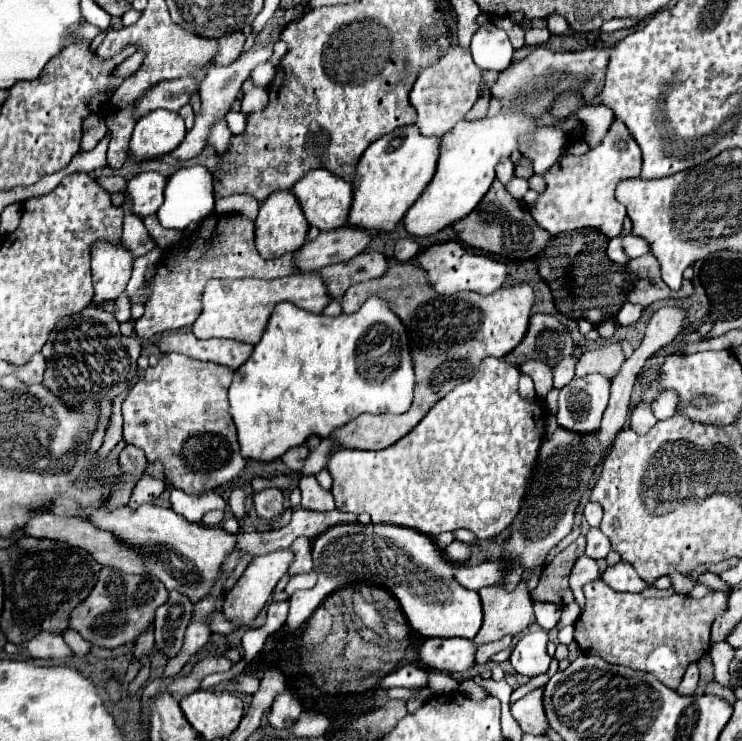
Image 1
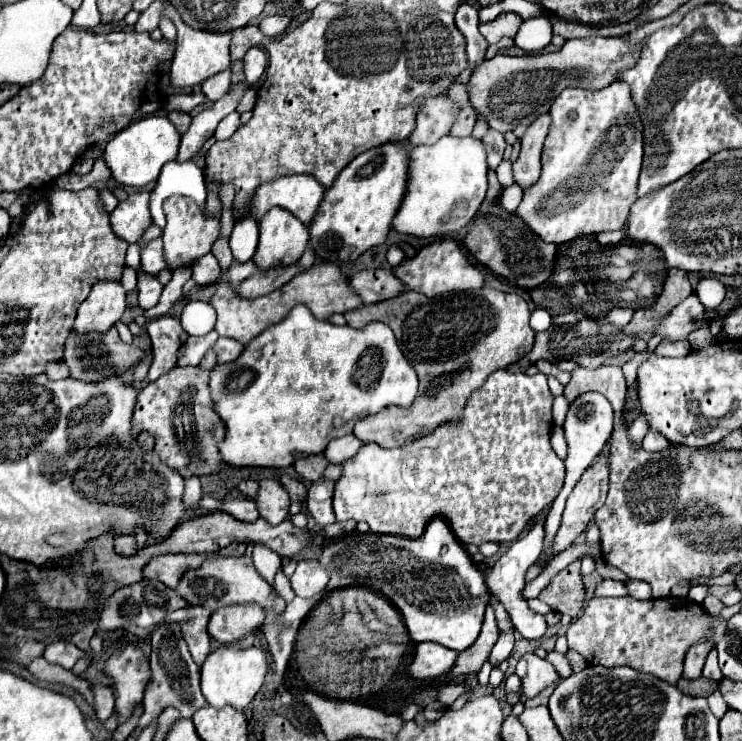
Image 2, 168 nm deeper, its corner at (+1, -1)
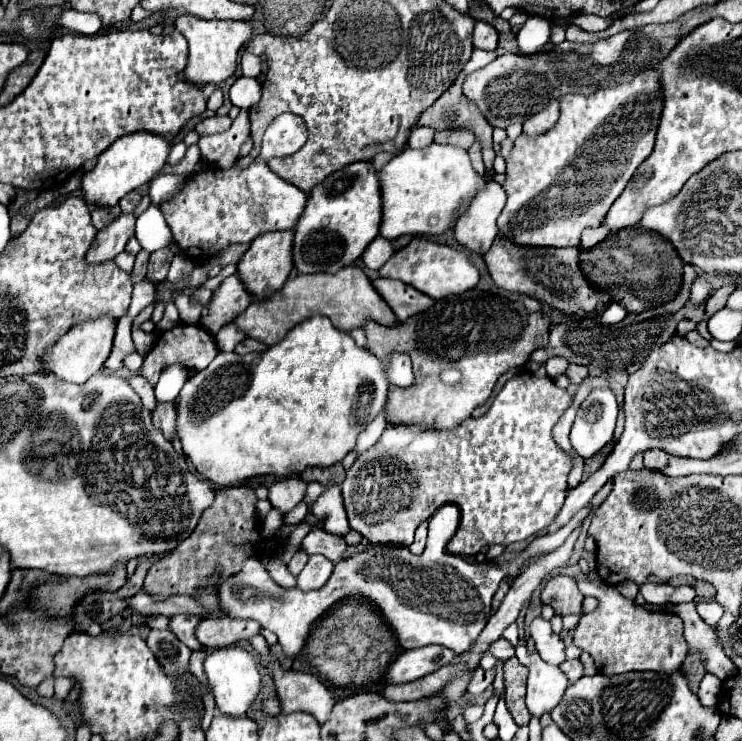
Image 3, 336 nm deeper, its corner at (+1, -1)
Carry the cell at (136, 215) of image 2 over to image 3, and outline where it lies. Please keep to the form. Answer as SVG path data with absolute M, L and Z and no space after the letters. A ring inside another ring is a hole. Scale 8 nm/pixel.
M124 213L114 223L100 229L96 233L92 247L86 253L86 263L96 265L102 261L114 259L120 251L124 251L128 239L134 235L134 223L136 223L136 217L132 213L130 215Z

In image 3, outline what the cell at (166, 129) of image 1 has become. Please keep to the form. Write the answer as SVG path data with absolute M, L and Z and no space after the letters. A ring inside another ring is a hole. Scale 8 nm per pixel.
M132 133L120 137L112 147L108 147L98 159L92 171L82 175L80 193L86 205L94 207L114 207L126 193L148 183L164 165L170 153L170 143L154 133Z

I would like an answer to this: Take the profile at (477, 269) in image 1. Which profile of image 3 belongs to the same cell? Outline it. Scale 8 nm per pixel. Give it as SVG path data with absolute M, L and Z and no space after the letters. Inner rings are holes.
M414 237L404 249L396 251L392 259L378 271L380 277L398 279L406 285L412 285L414 289L426 293L432 299L444 299L448 295L460 295L462 291L468 291L476 287L478 283L478 269L468 261L468 257L448 245L440 245L434 241L428 241L424 237Z

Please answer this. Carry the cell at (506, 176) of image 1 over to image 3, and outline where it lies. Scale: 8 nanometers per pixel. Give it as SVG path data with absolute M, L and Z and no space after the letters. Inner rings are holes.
M474 49L474 53L472 53L472 57L470 57L470 61L466 63L466 67L464 67L464 73L472 73L472 71L476 71L476 69L482 69L484 65L488 65L490 61L494 61L498 55L496 55L496 51L486 51L486 49Z

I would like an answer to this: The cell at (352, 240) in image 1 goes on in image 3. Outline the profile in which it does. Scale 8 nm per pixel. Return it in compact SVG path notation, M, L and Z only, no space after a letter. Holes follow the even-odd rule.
M238 275L226 277L218 289L214 291L210 303L208 303L208 315L204 319L204 327L216 335L220 331L222 325L230 323L236 315L244 313L246 307L250 305L250 295L244 287L244 283L240 281Z

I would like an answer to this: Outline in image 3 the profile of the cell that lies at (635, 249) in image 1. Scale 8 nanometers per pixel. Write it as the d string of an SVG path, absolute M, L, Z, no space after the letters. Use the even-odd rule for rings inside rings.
M596 227L596 229L588 229L588 231L582 231L580 235L580 247L582 249L592 249L594 245L598 245L600 241L604 241L604 237L608 235L608 229L606 227Z

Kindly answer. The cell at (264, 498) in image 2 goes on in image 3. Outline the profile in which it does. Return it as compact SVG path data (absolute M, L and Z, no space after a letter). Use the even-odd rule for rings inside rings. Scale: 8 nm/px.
M288 477L270 487L268 499L272 507L280 509L282 513L288 513L294 509L306 495L306 483L300 477Z

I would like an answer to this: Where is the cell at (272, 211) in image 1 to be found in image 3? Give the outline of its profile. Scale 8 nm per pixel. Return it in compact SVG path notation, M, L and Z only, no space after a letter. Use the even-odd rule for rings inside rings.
M276 231L276 233L264 233L258 239L252 241L250 249L242 255L238 261L238 273L240 281L248 287L248 293L254 301L264 301L272 297L280 287L284 287L288 275L292 271L292 231Z

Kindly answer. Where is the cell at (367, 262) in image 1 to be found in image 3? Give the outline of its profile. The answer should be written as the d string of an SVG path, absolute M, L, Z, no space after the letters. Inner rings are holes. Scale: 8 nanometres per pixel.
M380 277L374 281L374 287L384 297L384 301L392 307L392 311L396 313L400 321L410 319L412 315L418 315L420 311L426 311L434 303L432 297L416 291L414 287L408 287L402 281Z

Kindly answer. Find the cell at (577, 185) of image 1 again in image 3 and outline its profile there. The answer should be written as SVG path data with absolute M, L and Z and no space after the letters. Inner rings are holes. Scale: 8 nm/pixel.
M648 69L638 73L630 83L604 87L588 97L564 95L560 103L562 113L552 131L538 135L538 139L528 139L528 135L522 133L514 141L512 153L506 157L506 181L502 187L508 199L498 217L498 233L524 247L578 247L580 233L586 227L600 227L614 199L624 191L638 165L654 149L664 109L660 73Z

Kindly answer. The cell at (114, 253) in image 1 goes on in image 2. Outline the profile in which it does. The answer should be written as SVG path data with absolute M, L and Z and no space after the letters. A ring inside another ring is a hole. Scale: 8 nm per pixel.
M100 281L92 287L88 299L80 305L74 331L108 331L126 309L126 291L120 281Z

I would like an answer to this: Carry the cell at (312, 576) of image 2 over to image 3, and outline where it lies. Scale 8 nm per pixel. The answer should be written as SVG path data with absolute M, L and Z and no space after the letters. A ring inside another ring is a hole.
M312 555L306 567L302 569L302 573L298 575L298 587L302 591L312 591L322 587L330 579L332 569L334 569L334 563L328 561L324 555Z

